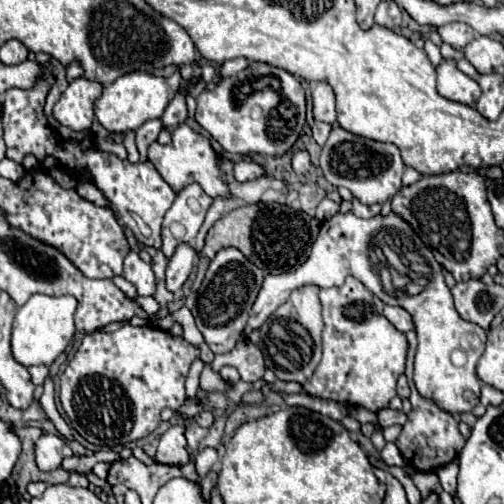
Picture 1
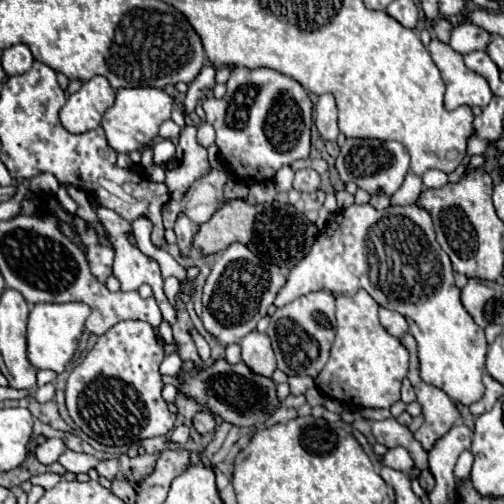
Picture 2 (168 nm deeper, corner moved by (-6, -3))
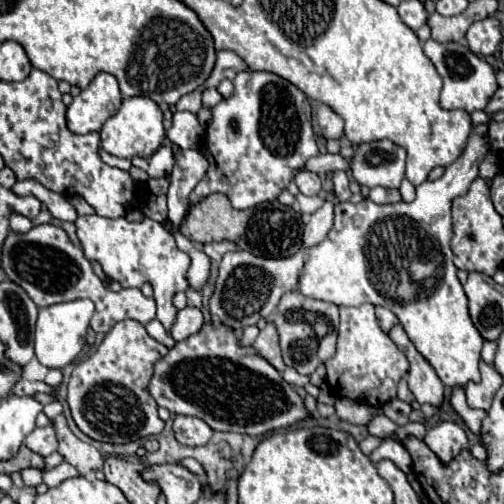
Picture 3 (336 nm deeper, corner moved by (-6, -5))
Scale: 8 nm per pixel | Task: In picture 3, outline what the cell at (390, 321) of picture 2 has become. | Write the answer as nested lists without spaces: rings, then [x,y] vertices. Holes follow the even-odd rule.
[[[376,307],[376,319],[380,321],[380,327],[384,333],[388,333],[388,329],[392,329],[392,325],[398,323],[398,317],[386,307]]]

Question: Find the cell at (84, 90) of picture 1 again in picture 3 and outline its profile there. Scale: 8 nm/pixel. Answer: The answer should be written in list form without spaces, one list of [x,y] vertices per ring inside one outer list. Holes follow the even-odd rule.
[[[98,73],[68,107],[68,129],[80,135],[98,131],[108,117],[118,113],[120,103],[122,95],[116,77],[110,73]]]

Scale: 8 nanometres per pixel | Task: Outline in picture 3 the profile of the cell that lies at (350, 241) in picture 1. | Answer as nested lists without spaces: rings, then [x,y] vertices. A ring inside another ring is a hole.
[[[478,125],[468,139],[464,153],[446,167],[446,173],[436,181],[424,181],[416,187],[416,199],[412,203],[390,203],[390,205],[376,205],[370,199],[360,203],[336,203],[334,207],[334,225],[328,231],[326,239],[312,247],[306,257],[304,271],[300,275],[298,291],[310,299],[328,301],[334,305],[382,305],[390,309],[404,331],[408,333],[410,341],[416,349],[426,357],[426,361],[434,367],[436,375],[442,379],[446,387],[452,385],[466,385],[468,381],[480,381],[478,361],[480,349],[484,339],[472,325],[468,315],[468,297],[462,289],[462,283],[456,277],[456,265],[452,263],[452,199],[466,195],[470,183],[478,177],[478,165],[488,153],[488,145],[484,145],[484,129],[488,125]],[[404,261],[424,261],[424,279],[412,281],[408,279],[408,263]]]

